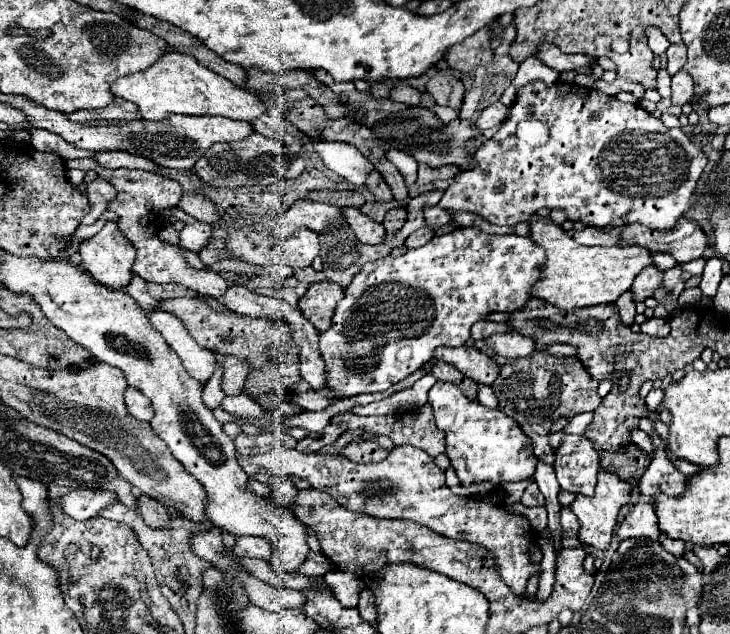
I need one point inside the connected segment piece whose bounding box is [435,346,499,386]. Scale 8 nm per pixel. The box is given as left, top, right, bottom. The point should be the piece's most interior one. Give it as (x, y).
(482, 368)

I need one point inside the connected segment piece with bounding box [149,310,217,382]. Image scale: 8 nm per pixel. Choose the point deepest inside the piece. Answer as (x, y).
(200, 363)

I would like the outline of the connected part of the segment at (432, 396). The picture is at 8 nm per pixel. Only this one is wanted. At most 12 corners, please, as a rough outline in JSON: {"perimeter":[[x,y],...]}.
{"perimeter":[[437,380],[427,404],[463,486],[531,480],[531,440]]}

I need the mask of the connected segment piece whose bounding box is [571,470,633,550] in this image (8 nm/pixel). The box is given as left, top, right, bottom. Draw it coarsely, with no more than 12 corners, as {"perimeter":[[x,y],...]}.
{"perimeter":[[601,470],[595,496],[577,496],[579,540],[607,550],[631,484]]}

